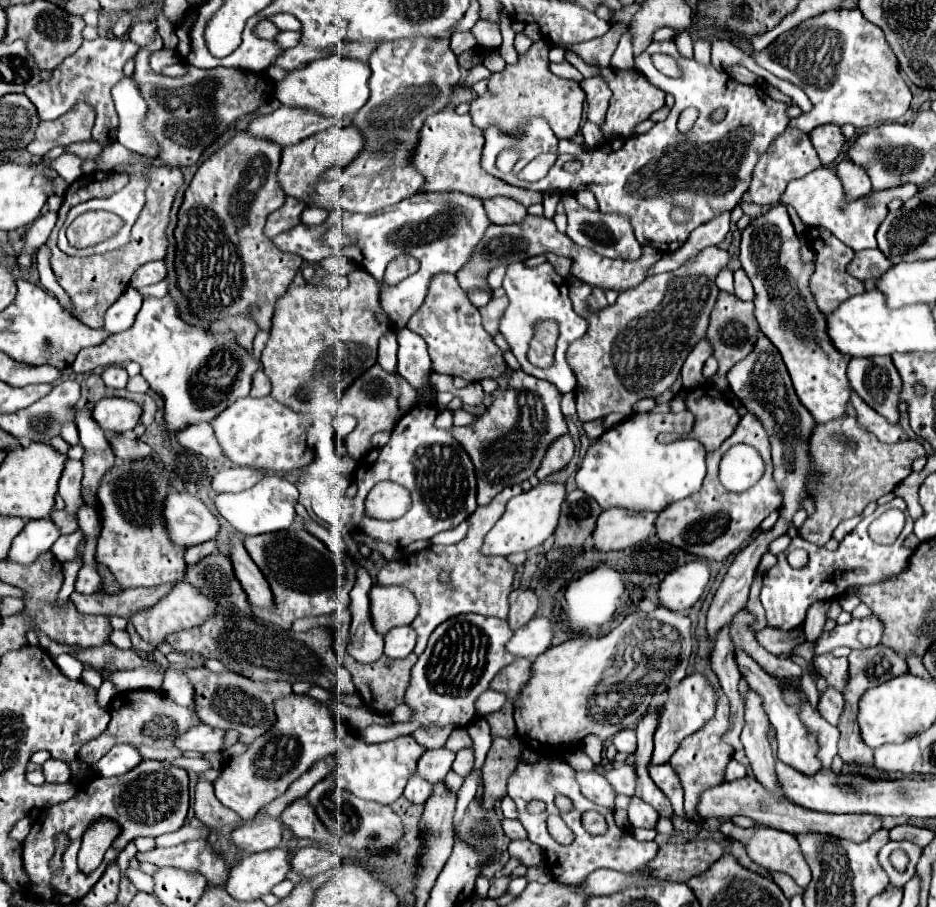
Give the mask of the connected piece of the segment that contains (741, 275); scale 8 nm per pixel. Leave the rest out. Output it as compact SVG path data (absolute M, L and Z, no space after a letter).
M743 270L735 272L735 296L741 300L753 300L753 286Z

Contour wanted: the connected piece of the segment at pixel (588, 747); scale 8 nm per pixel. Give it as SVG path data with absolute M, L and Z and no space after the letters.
M591 734L591 736L585 736L583 742L581 742L581 750L583 750L587 756L591 756L595 764L599 764L599 760L601 760L601 750L603 750L603 742L601 742L597 736L593 736L593 734Z

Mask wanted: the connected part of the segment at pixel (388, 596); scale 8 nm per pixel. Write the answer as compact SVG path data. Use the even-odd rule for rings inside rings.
M373 586L369 592L369 614L379 634L395 626L405 626L415 620L419 604L407 588L401 586Z

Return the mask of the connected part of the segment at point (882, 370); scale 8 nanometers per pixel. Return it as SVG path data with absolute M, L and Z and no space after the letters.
M891 356L851 358L847 368L851 388L891 424L899 424L899 394L901 376L891 362Z

